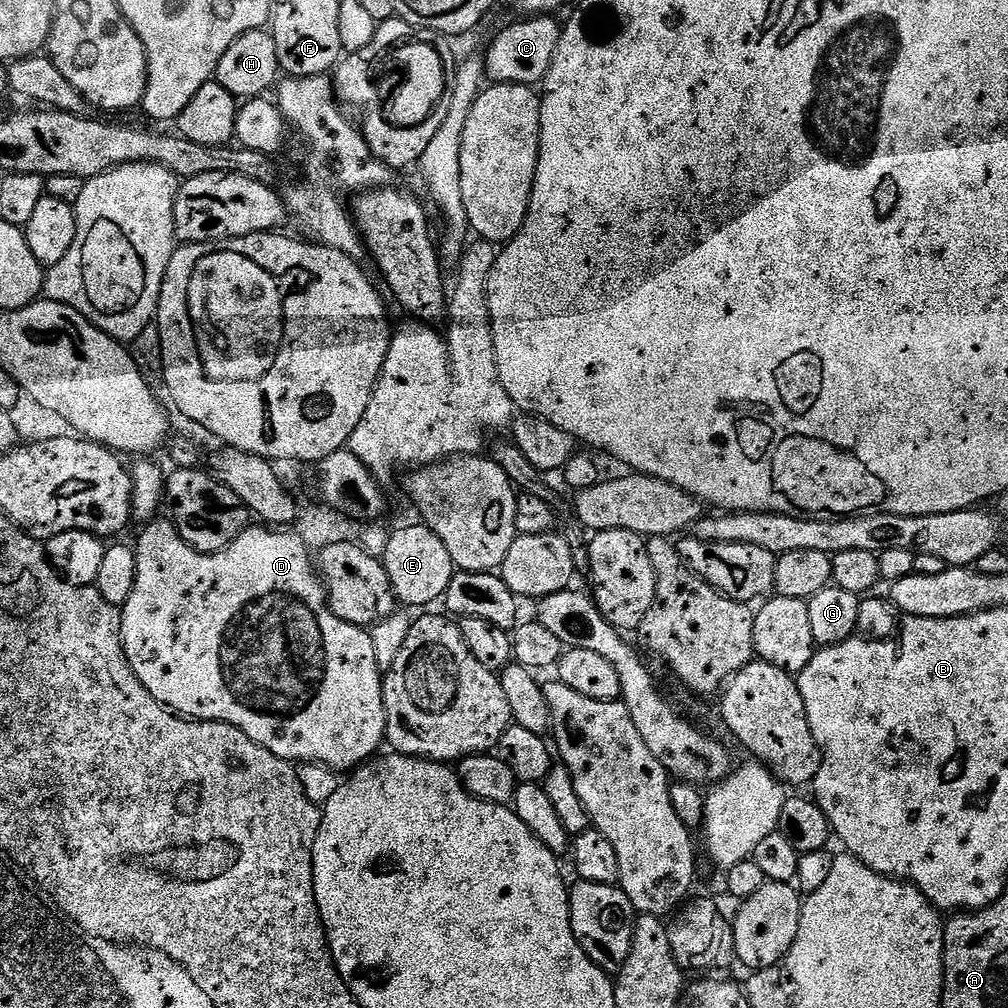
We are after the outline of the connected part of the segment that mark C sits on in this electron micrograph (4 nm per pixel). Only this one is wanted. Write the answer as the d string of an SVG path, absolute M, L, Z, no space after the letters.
M552 14L520 18L517 24L508 24L492 40L488 53L483 53L484 75L492 84L526 84L536 86L550 70L554 50L558 50L561 21Z

